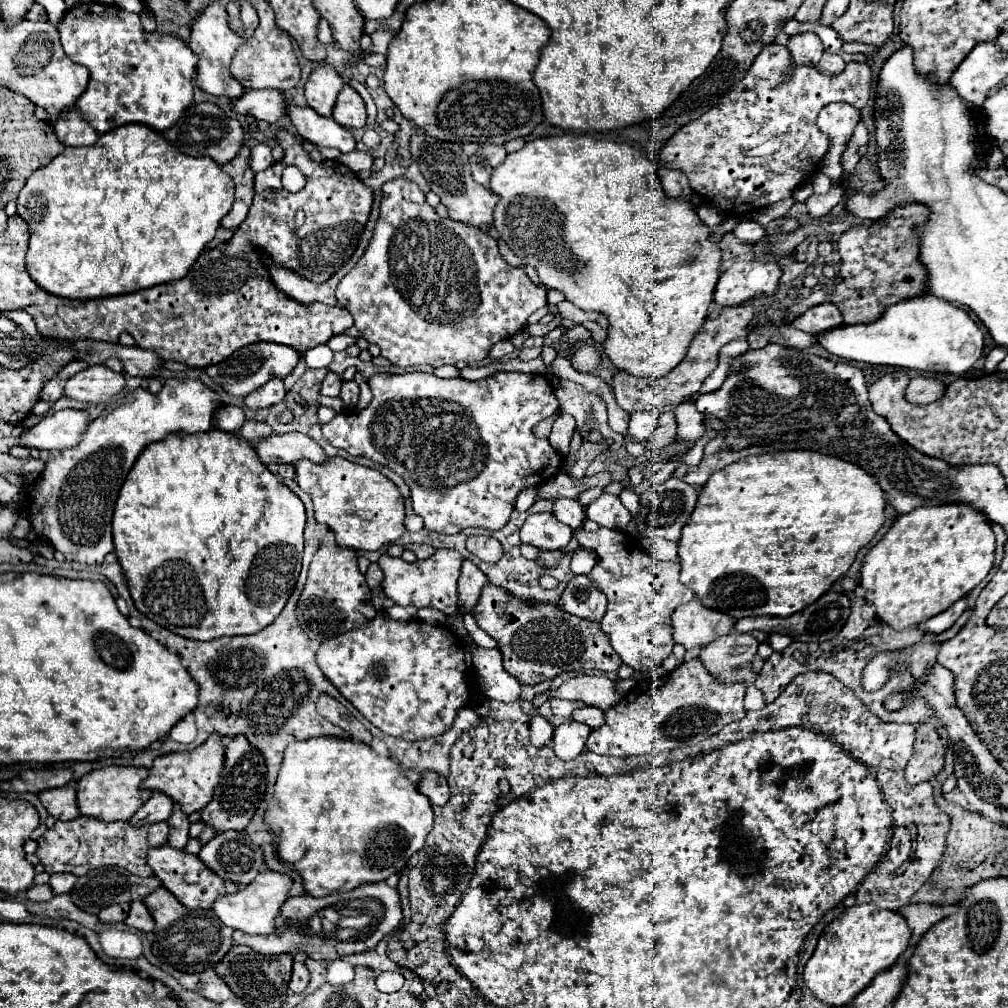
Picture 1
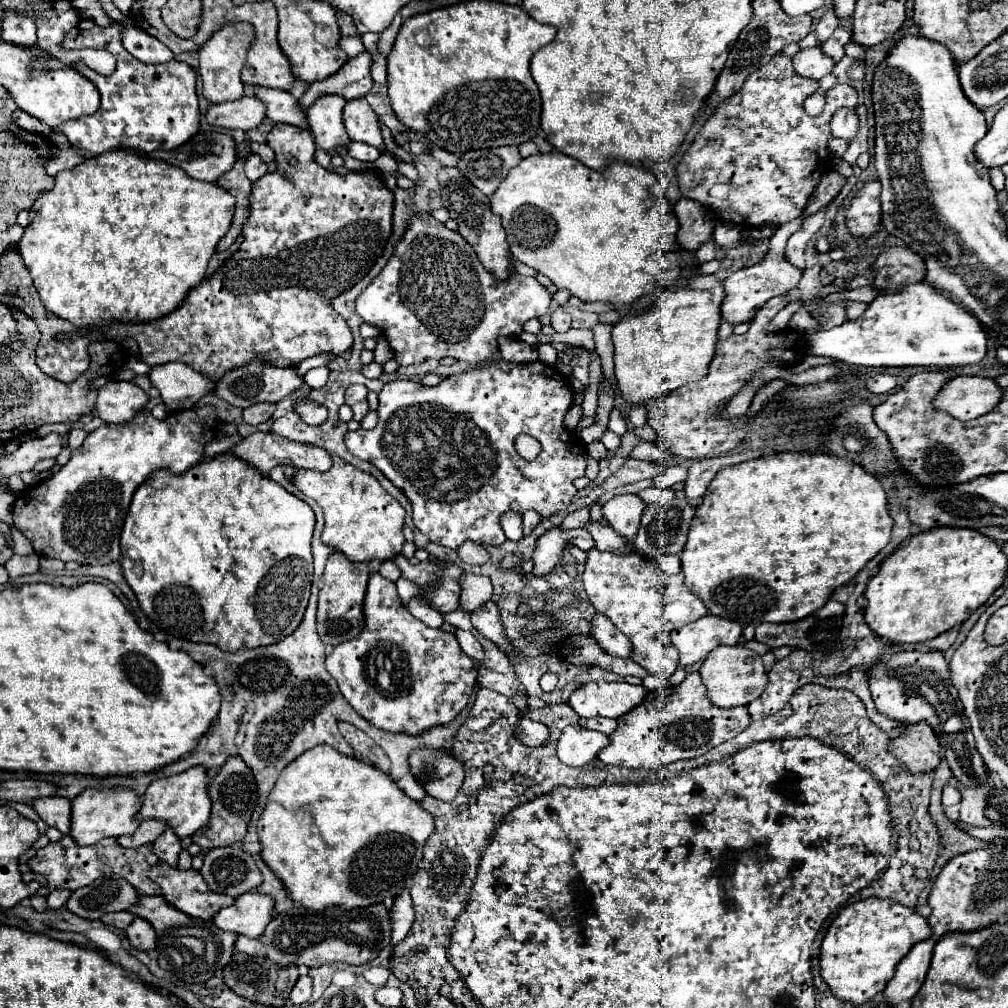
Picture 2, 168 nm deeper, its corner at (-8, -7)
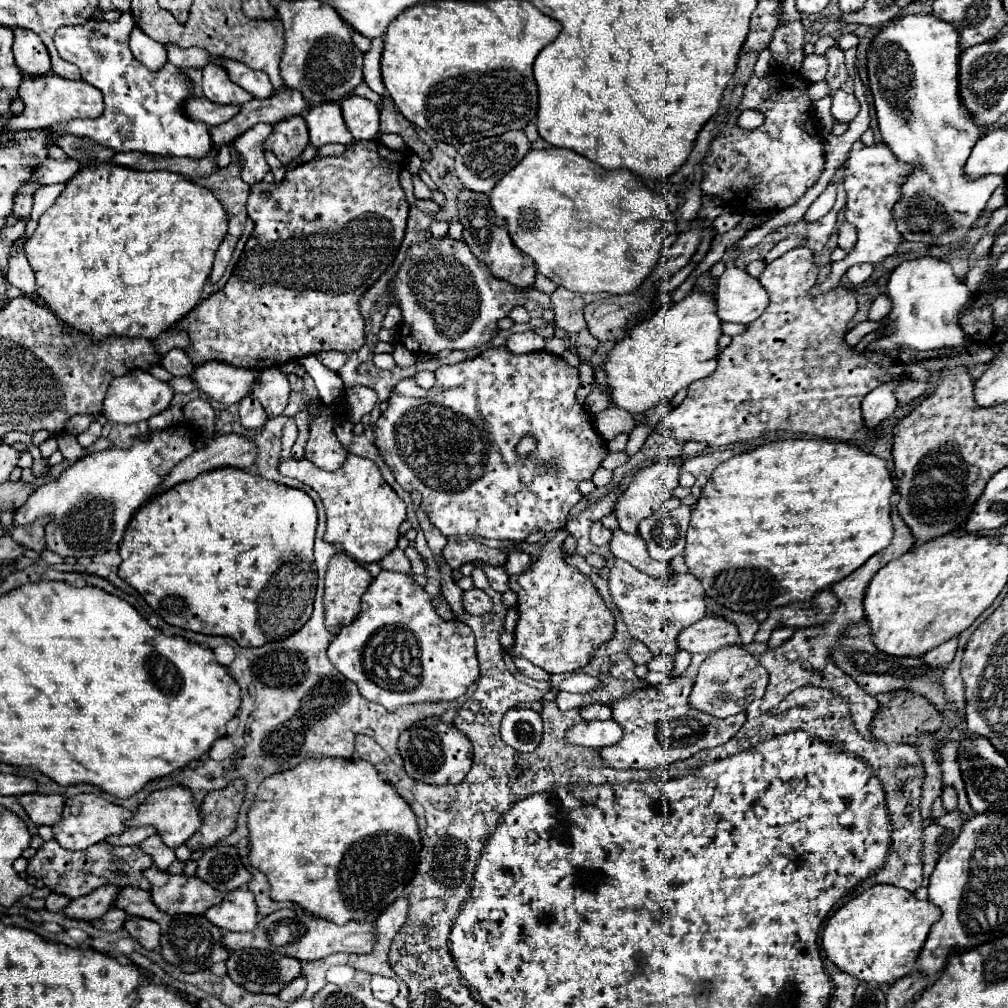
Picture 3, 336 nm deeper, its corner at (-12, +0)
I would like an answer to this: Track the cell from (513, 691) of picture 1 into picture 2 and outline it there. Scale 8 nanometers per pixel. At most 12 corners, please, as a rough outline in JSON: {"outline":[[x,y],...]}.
{"outline":[[458,629],[462,651],[474,661],[484,659],[480,643],[472,633]]}

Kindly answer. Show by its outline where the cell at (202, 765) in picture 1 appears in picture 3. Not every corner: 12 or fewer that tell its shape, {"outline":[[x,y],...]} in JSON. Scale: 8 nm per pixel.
{"outline":[[186,786],[152,792],[128,826],[156,826],[176,848],[198,832],[200,806]]}

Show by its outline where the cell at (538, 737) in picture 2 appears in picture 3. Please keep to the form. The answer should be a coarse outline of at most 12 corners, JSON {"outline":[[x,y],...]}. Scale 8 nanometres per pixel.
{"outline":[[512,708],[502,720],[502,740],[532,752],[542,740],[542,718]]}

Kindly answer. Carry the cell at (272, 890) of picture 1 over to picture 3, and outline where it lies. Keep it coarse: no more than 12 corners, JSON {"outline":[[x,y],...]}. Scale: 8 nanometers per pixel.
{"outline":[[248,888],[226,894],[206,910],[212,924],[232,932],[254,930],[260,922]]}

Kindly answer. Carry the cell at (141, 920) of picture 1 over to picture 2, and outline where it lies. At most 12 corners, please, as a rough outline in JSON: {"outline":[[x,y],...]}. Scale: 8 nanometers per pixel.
{"outline":[[136,917],[126,929],[130,945],[138,951],[152,951],[156,933],[152,925]]}

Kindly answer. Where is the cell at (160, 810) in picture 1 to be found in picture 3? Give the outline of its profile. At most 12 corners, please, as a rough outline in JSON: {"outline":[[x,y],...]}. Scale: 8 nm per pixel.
{"outline":[[154,826],[128,828],[108,836],[114,846],[134,846],[156,834]]}

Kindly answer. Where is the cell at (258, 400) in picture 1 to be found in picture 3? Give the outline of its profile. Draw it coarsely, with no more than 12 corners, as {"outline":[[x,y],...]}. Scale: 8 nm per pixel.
{"outline":[[254,396],[240,402],[244,428],[262,428],[268,420]]}

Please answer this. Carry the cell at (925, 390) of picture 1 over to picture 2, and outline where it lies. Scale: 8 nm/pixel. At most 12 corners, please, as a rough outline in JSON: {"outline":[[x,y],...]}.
{"outline":[[956,377],[934,407],[970,421],[1000,403],[994,379]]}

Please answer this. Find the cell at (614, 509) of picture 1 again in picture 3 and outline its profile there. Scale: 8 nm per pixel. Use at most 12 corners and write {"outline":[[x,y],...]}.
{"outline":[[678,460],[636,472],[614,516],[624,532],[672,496]]}

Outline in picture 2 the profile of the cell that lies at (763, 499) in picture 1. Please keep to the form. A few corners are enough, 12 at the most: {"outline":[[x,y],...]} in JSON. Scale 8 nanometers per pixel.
{"outline":[[830,453],[716,473],[680,553],[742,627],[824,607],[890,543]]}

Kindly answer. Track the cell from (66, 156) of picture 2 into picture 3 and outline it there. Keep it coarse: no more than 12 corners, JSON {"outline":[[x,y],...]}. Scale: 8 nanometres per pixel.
{"outline":[[46,158],[34,172],[40,184],[64,184],[80,170],[74,158]]}

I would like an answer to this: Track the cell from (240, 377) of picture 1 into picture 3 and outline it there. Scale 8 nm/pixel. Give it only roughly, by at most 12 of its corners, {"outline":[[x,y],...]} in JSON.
{"outline":[[266,368],[258,372],[252,396],[270,418],[288,404],[288,374]]}

